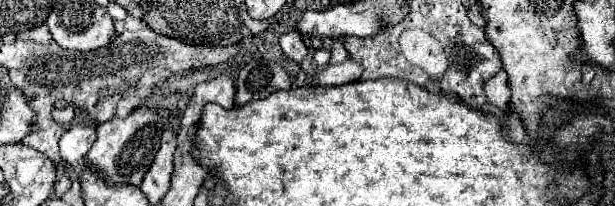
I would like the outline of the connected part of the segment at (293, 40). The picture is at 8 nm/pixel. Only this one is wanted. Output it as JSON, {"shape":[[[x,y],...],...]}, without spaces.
{"shape":[[[288,32],[288,34],[284,34],[282,38],[280,38],[280,48],[282,48],[282,52],[290,58],[290,60],[294,60],[294,62],[302,62],[304,60],[304,56],[308,54],[308,48],[304,46],[304,42],[302,42],[302,38],[300,38],[300,34],[298,32]]]}

